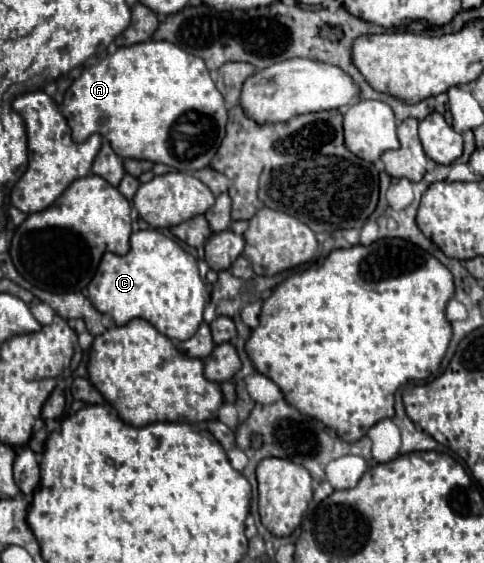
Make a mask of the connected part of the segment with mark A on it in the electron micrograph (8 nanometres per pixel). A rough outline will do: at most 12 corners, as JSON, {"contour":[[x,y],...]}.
{"contour":[[118,48],[66,90],[74,142],[210,166],[228,118],[204,60]]}

